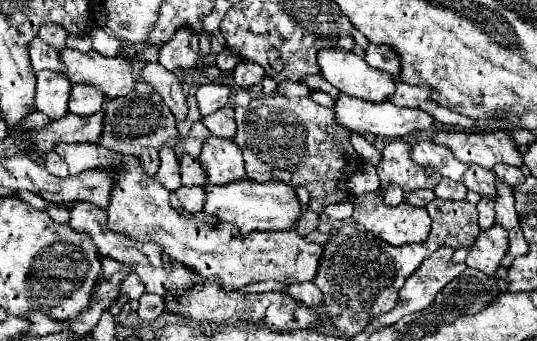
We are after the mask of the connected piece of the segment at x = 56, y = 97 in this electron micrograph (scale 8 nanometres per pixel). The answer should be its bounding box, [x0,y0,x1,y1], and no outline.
[36,70,70,120]

